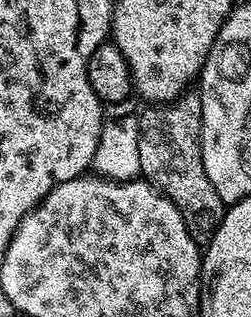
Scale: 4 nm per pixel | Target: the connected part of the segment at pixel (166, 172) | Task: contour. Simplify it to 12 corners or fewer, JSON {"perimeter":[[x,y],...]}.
{"perimeter":[[201,92],[137,118],[141,176],[194,241],[228,205],[204,171]]}

